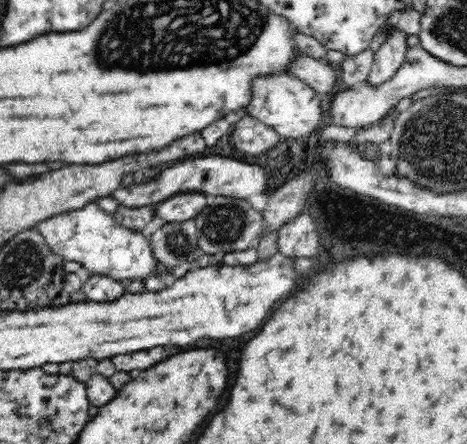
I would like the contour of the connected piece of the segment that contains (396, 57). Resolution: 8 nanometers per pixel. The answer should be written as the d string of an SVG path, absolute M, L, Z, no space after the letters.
M394 30L373 54L371 71L365 80L369 86L382 86L386 80L394 78L402 66L406 49L406 37Z

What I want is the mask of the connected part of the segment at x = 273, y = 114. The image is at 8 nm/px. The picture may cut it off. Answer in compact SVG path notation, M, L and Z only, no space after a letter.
M290 71L256 78L252 82L252 99L247 114L271 126L282 140L304 140L305 138L312 141L324 124L326 114L322 106L322 96Z

